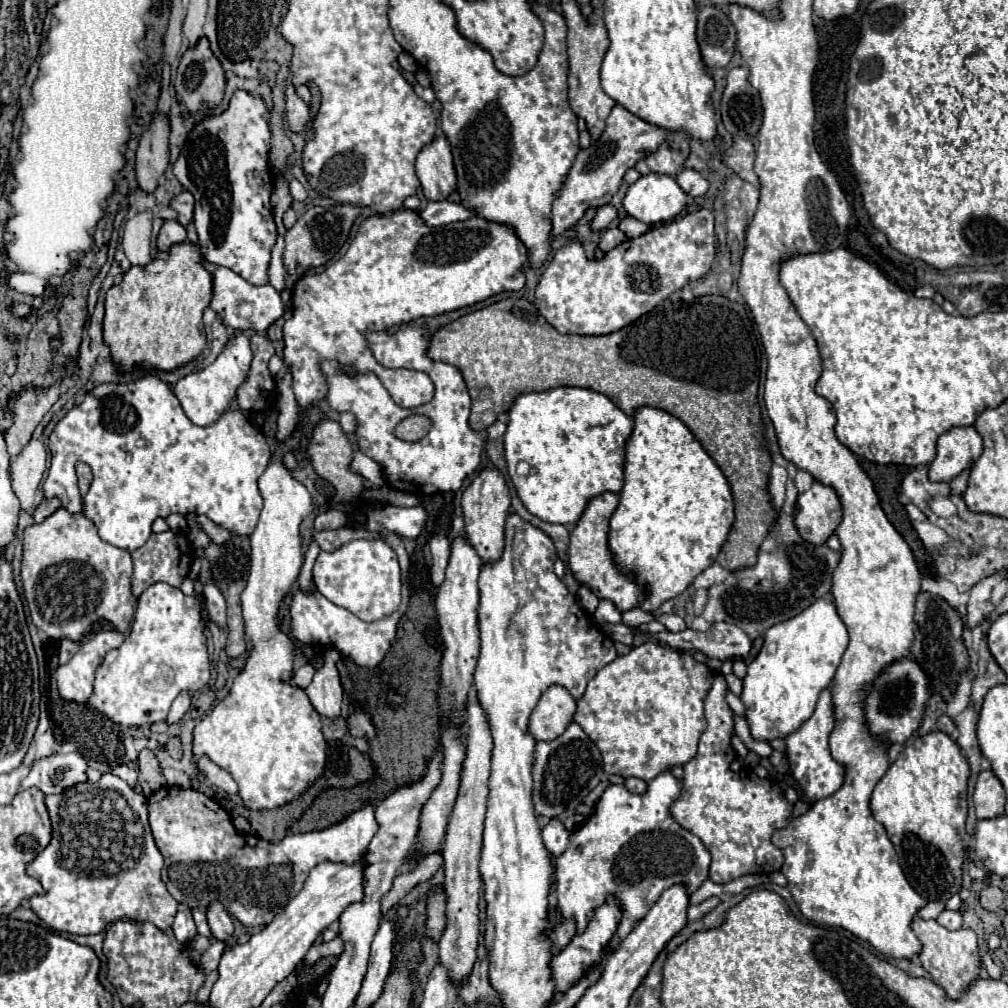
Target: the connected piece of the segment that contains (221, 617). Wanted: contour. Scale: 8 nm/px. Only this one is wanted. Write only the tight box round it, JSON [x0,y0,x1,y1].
[203,584,225,626]

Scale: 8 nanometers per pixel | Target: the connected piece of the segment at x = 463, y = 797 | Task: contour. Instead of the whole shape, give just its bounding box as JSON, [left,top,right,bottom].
[439,702,493,982]

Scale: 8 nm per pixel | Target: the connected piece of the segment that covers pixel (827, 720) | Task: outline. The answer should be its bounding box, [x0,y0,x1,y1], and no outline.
[785,688,845,802]

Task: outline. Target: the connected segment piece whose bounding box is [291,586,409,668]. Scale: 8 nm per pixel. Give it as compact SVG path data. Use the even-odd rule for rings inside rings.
M405 586L405 596L403 596L397 612L393 612L391 616L377 620L377 622L363 622L349 610L335 606L325 596L317 594L315 588L313 588L313 594L303 594L301 590L295 590L293 604L291 604L291 634L295 640L299 640L303 644L311 642L311 644L319 644L319 646L331 646L331 648L337 648L341 654L353 658L359 666L375 668L383 660L387 650L391 648L391 642L395 640L399 620L407 610L407 602L409 602L409 592Z

